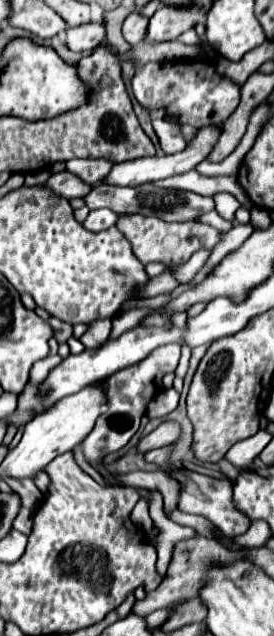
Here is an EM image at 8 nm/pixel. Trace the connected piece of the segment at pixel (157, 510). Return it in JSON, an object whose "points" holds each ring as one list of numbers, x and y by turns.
{"points":[[156,490,151,491,151,502,149,504,149,512,153,518,153,528,157,530,153,536,153,546,157,550,157,570,159,574,165,574,171,558,173,558,173,548,177,544,177,540,189,540,193,536,197,536,197,532,193,528,187,526,179,526,175,522,171,522,165,512,163,512,163,498]]}

